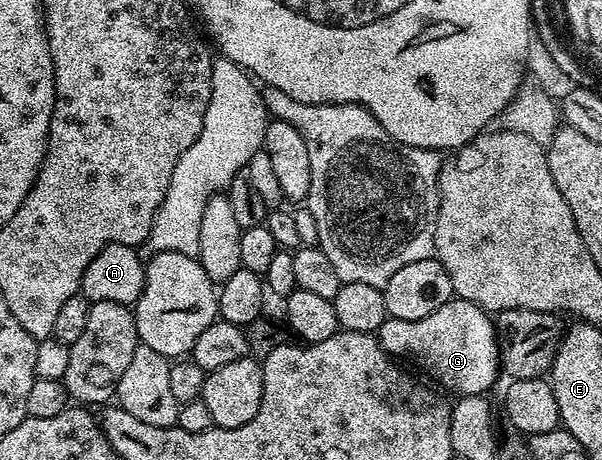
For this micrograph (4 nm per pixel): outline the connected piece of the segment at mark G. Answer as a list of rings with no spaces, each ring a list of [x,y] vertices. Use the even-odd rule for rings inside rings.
[[[451,297],[436,309],[436,313],[428,313],[428,317],[420,321],[387,317],[376,338],[387,355],[419,363],[439,388],[458,391],[459,396],[486,395],[500,376],[498,332],[494,330],[494,319],[472,301]]]

